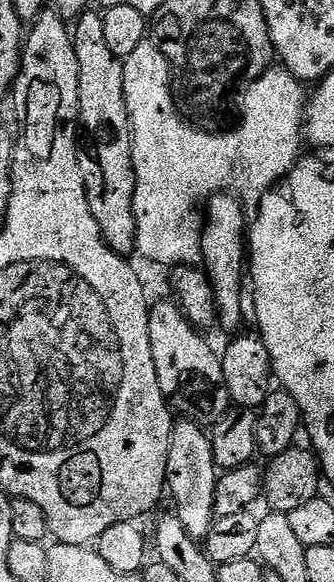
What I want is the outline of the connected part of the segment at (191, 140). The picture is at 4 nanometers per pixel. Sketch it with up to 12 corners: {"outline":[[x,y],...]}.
{"outline":[[154,40],[122,58],[135,253],[202,266],[217,193],[257,203],[305,145],[308,90],[282,67],[243,122],[181,116]]}

